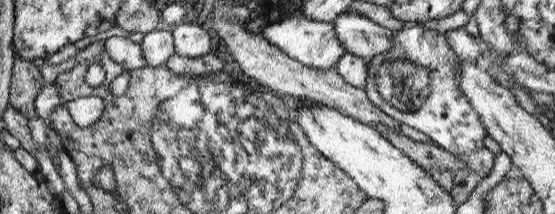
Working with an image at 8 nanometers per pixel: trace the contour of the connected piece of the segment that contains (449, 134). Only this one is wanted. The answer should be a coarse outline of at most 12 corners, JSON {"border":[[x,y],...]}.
{"border":[[395,30],[363,88],[454,155],[486,131],[443,32]]}

